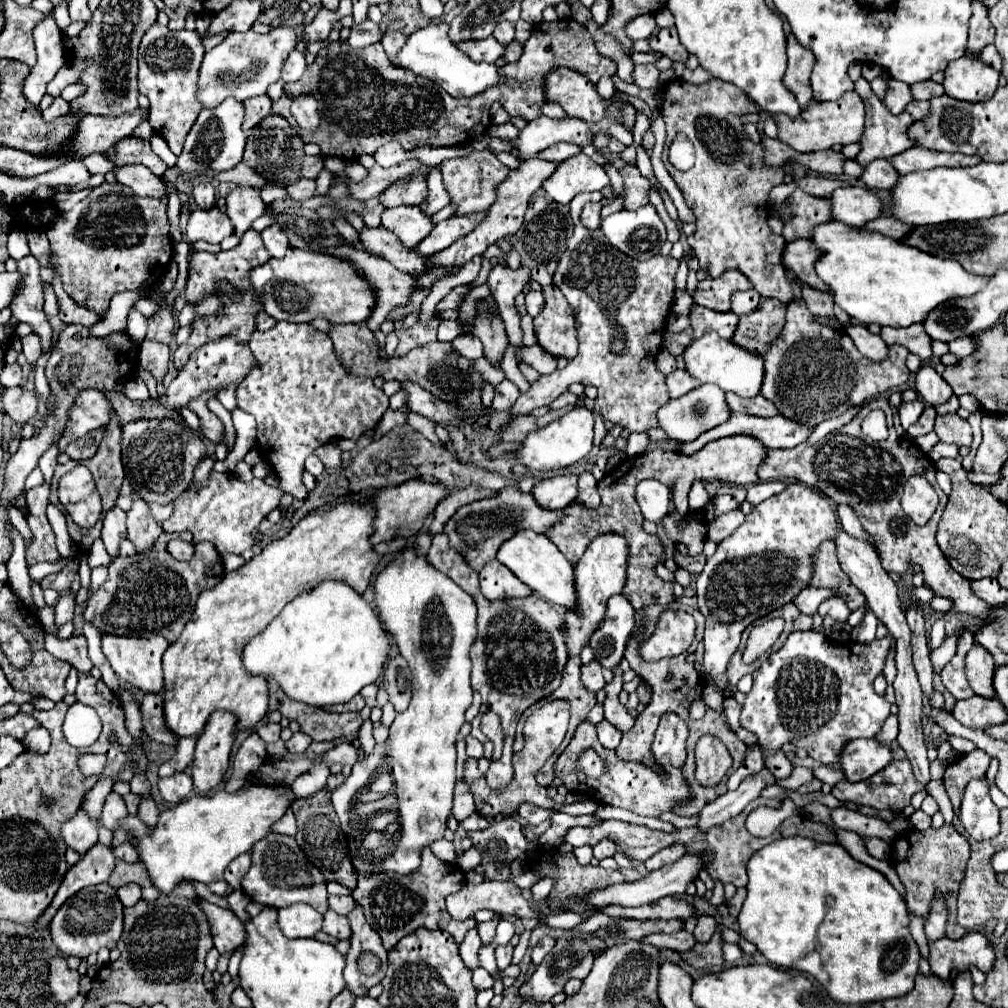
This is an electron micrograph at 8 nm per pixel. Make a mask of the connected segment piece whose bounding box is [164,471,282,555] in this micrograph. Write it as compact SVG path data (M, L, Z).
M214 471L210 475L208 485L200 487L198 491L190 489L184 491L176 501L174 515L164 521L166 533L182 533L190 531L194 535L194 543L210 541L216 545L220 553L234 553L240 555L246 549L252 549L254 545L254 533L260 525L260 521L278 507L282 493L276 487L266 485L260 479L254 479L250 483L240 481L234 473L218 473Z

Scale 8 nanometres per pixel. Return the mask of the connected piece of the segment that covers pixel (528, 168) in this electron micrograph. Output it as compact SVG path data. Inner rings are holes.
M534 157L534 159L524 161L524 163L518 167L518 171L510 171L510 175L500 183L500 187L498 187L498 199L496 199L496 203L486 211L486 213L488 213L486 219L484 219L470 235L466 235L464 239L458 239L458 241L456 241L454 245L450 245L446 251L440 251L440 253L436 253L436 255L430 257L432 267L428 269L428 273L418 275L422 287L416 289L416 293L412 295L412 299L410 299L408 305L396 307L396 309L388 315L388 319L394 321L394 319L400 319L400 317L406 317L410 311L418 309L420 303L426 299L426 295L430 293L432 281L436 281L438 277L448 277L448 275L452 275L456 267L464 265L466 261L470 261L470 259L476 257L476 255L482 255L482 253L484 253L492 243L496 243L498 239L504 239L504 237L508 237L508 235L514 235L514 233L520 229L520 225L522 225L522 219L524 219L526 209L528 209L530 197L532 197L532 195L542 187L542 183L556 171L556 167L558 167L558 163L550 163L550 161L544 161L544 159Z

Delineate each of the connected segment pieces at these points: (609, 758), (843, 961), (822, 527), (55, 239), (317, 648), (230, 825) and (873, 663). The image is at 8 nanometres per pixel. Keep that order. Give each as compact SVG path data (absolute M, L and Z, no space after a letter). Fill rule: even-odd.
M676 713L662 715L658 731L654 735L654 761L660 767L660 771L656 771L656 769L652 769L652 767L648 767L644 763L622 763L614 751L604 749L598 743L596 727L584 721L584 723L578 725L570 745L558 757L558 761L556 761L556 777L560 777L564 781L568 791L584 793L586 797L598 801L600 805L622 807L622 809L634 811L634 813L644 815L644 817L660 817L662 813L672 811L676 805L688 803L688 801L694 799L694 793L692 793L692 789L688 787L688 783L686 783L686 779L682 775L682 763L686 759L686 739L688 739L686 723ZM586 749L592 749L602 759L606 759L608 771L598 779L586 777L584 773L580 773L580 769L576 765L578 755L582 751L586 751Z
M790 837L790 839L780 839L774 841L766 847L762 847L762 851L758 851L758 855L750 857L748 863L748 897L744 899L744 905L740 909L738 915L738 923L740 923L740 933L758 947L758 951L776 967L782 969L798 969L804 971L808 975L812 975L820 985L826 987L826 991L830 993L830 997L834 1001L840 1003L870 1003L870 1001L884 1001L884 999L892 999L892 997L902 997L906 995L912 987L914 987L914 977L918 973L918 945L914 943L910 931L908 931L908 911L906 911L906 903L904 899L898 895L898 891L886 881L886 877L882 873L878 873L876 869L856 861L844 847L840 847L838 843L822 843L813 839L802 839L802 837Z
M792 483L782 493L754 507L746 521L724 539L696 579L698 609L706 617L704 665L706 675L726 689L726 665L740 645L742 631L756 619L794 601L810 585L814 553L820 543L834 539L838 517L830 501L804 483Z
M104 183L98 189L92 189L92 193L80 205L68 213L52 217L48 225L46 235L50 239L50 251L54 253L52 263L60 277L64 277L64 291L76 303L94 313L108 311L114 293L134 291L142 285L154 287L172 261L174 247L168 235L170 223L166 217L166 205L158 199L138 197L130 187L120 183Z
M322 581L308 593L294 597L282 613L244 649L244 665L252 675L274 679L290 699L314 707L348 703L362 687L376 683L386 667L392 645L370 603L342 581Z
M252 785L238 789L238 793L214 791L208 795L196 795L174 809L160 813L160 821L154 829L148 829L140 817L128 815L122 827L136 831L136 851L146 865L150 881L156 889L170 893L178 883L190 881L222 881L224 869L238 855L250 851L254 843L264 839L272 825L288 811L296 795L288 785Z
M810 629L790 633L784 647L764 659L760 669L754 671L754 685L742 705L740 725L750 733L756 733L760 745L764 745L768 751L776 751L784 743L794 743L796 747L804 747L808 755L820 763L840 763L840 753L846 747L846 741L862 737L874 739L890 715L890 703L872 689L872 681L882 673L890 649L890 635L870 643L850 643L848 649L846 645L828 639L820 631Z

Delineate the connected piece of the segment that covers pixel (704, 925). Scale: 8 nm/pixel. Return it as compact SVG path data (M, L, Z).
M704 915L698 919L698 925L694 929L694 937L698 943L708 943L712 939L714 931L716 931L716 919L710 915Z

